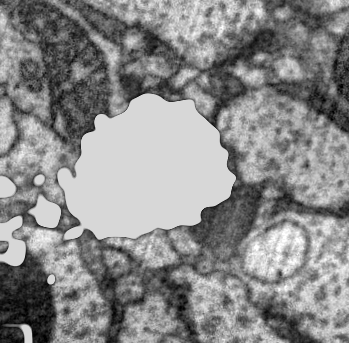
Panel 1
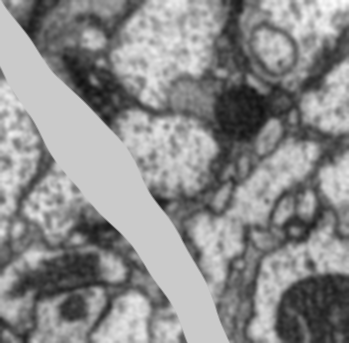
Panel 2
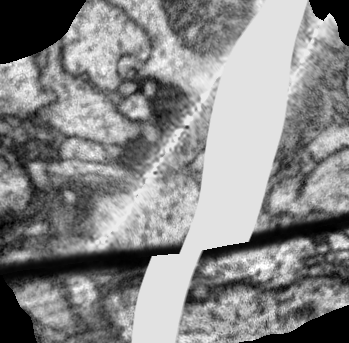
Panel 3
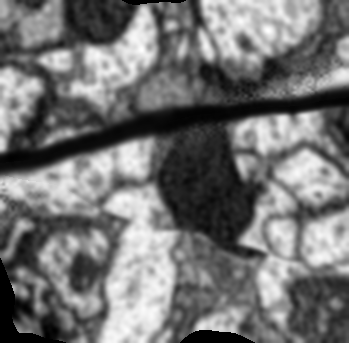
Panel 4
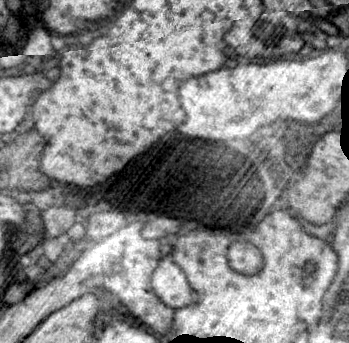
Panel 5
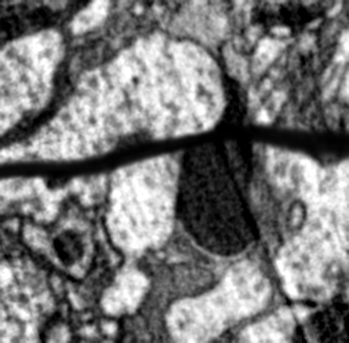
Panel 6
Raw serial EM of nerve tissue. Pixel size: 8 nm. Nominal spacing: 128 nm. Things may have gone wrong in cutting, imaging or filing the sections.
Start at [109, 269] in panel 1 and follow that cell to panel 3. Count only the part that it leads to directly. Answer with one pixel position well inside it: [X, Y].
[138, 106]

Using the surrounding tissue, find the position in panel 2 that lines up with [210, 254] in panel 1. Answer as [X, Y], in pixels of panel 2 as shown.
[271, 123]

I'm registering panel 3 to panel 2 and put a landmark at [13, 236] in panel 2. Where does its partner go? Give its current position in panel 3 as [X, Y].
[302, 271]

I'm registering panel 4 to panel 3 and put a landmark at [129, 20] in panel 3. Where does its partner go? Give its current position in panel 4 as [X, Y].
[314, 226]

